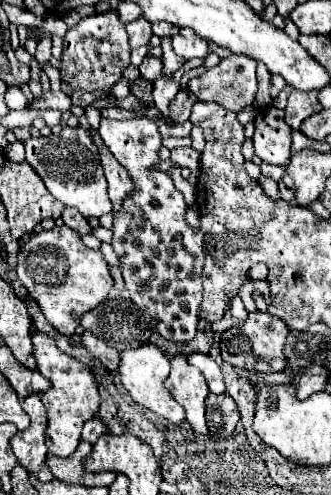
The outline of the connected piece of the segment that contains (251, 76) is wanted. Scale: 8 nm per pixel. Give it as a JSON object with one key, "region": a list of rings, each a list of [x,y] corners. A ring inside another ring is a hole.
{"region":[[[230,54],[228,58],[222,58],[214,68],[208,68],[204,74],[192,78],[186,88],[198,98],[216,102],[232,112],[240,112],[242,108],[250,106],[254,102],[258,84],[256,84],[256,60],[244,56],[244,54]],[[228,70],[228,72],[226,72]]]}

